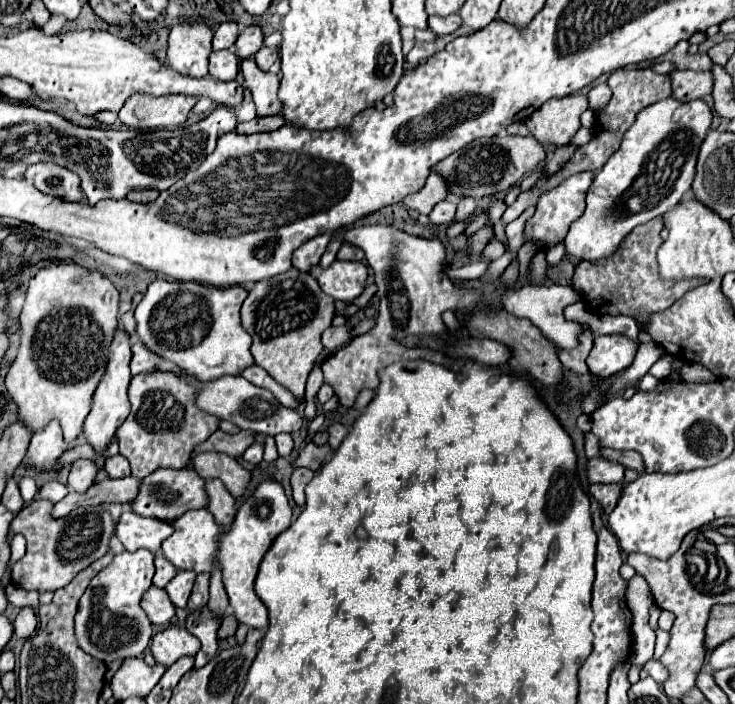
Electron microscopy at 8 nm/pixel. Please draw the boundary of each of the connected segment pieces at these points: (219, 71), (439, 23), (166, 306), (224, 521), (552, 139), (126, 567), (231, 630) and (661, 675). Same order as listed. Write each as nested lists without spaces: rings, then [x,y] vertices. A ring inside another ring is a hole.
[[[231,50],[213,52],[209,58],[209,74],[217,80],[235,80],[239,72],[239,58]]]
[[[451,14],[451,16],[445,16],[445,18],[437,18],[437,16],[431,16],[431,18],[429,18],[429,28],[431,28],[437,36],[451,34],[451,32],[455,32],[461,24],[463,24],[463,20],[459,18],[459,14]]]
[[[155,280],[149,284],[143,300],[139,302],[135,310],[137,320],[137,336],[141,342],[157,352],[163,358],[169,358],[189,374],[197,376],[199,380],[215,380],[225,374],[239,376],[247,366],[253,364],[253,356],[249,352],[251,348],[251,336],[243,330],[241,324],[241,304],[247,298],[247,290],[241,286],[227,286],[227,288],[211,288],[201,286],[195,282],[165,282]]]
[[[209,478],[205,482],[205,492],[209,496],[209,504],[207,504],[207,510],[215,516],[217,524],[221,526],[229,526],[235,518],[235,498],[231,496],[231,492],[223,486],[221,480],[217,478]]]
[[[569,94],[563,98],[551,98],[539,110],[527,118],[527,128],[537,142],[547,146],[567,146],[581,128],[581,114],[587,110],[587,96]]]
[[[137,550],[117,554],[113,562],[91,580],[75,614],[75,636],[87,654],[109,664],[113,660],[135,658],[145,652],[153,636],[153,626],[139,602],[149,590],[153,574],[153,554],[149,550]],[[107,610],[111,616],[107,616]]]
[[[229,614],[229,616],[225,616],[225,618],[221,620],[221,626],[219,626],[219,632],[217,632],[217,636],[219,636],[219,638],[231,638],[231,636],[235,636],[235,632],[237,632],[237,626],[239,626],[237,618]]]
[[[649,660],[643,668],[649,672],[649,676],[651,676],[657,684],[663,684],[663,682],[667,680],[667,670],[659,664],[659,660]]]

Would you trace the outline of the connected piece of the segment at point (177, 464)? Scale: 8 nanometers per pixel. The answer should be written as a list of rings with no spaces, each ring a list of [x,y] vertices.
[[[151,372],[131,378],[129,402],[131,414],[117,430],[119,454],[131,464],[131,476],[143,480],[157,468],[185,468],[195,446],[205,442],[219,420],[199,410],[193,402],[195,390],[183,378],[169,372]]]

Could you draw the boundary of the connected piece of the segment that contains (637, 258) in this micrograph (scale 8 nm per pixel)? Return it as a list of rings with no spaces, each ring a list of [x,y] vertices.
[[[655,218],[643,226],[637,226],[619,246],[619,250],[607,258],[605,262],[591,264],[591,262],[579,262],[575,266],[571,288],[583,294],[583,304],[589,312],[599,316],[631,316],[639,330],[647,332],[651,314],[667,310],[677,298],[681,298],[689,288],[695,288],[695,280],[679,280],[679,282],[665,282],[657,276],[657,250],[661,246],[661,228],[663,218]]]

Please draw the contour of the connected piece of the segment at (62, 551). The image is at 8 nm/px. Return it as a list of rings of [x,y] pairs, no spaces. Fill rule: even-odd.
[[[33,500],[11,522],[9,530],[19,530],[27,540],[27,554],[13,564],[13,584],[25,590],[59,590],[67,586],[77,572],[87,568],[109,550],[109,538],[115,530],[111,514],[101,506],[75,508],[65,518],[51,518],[53,504],[47,500]]]

